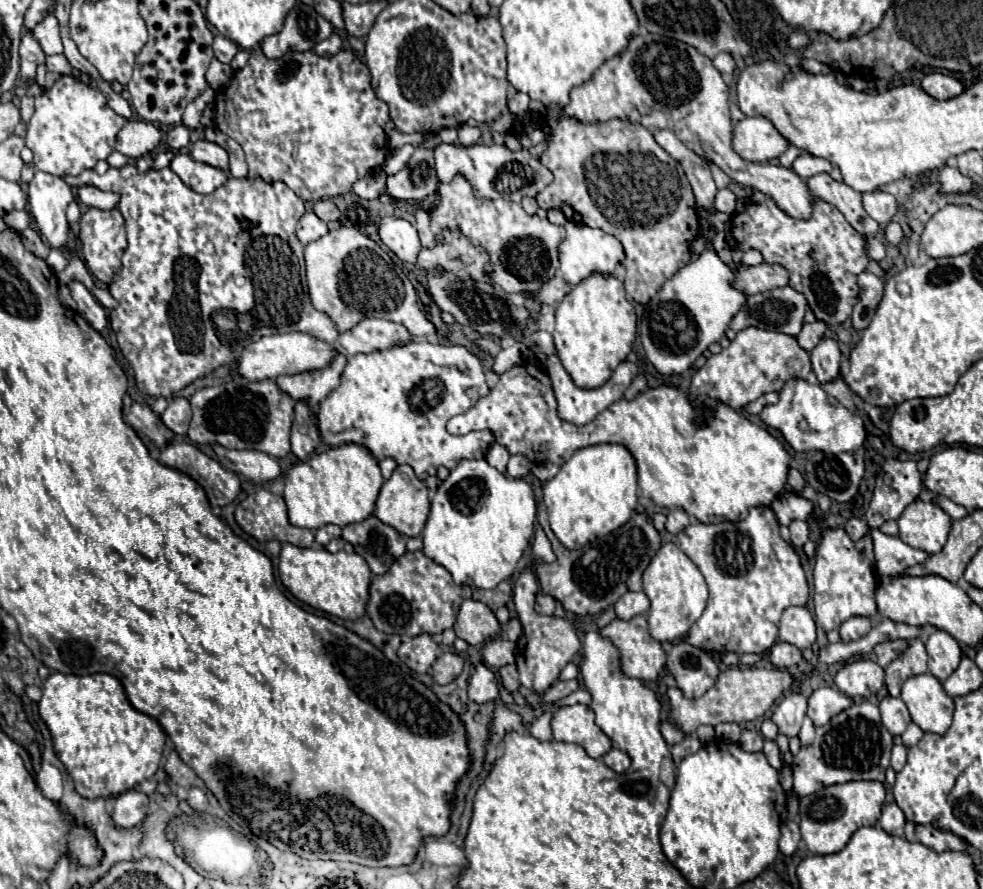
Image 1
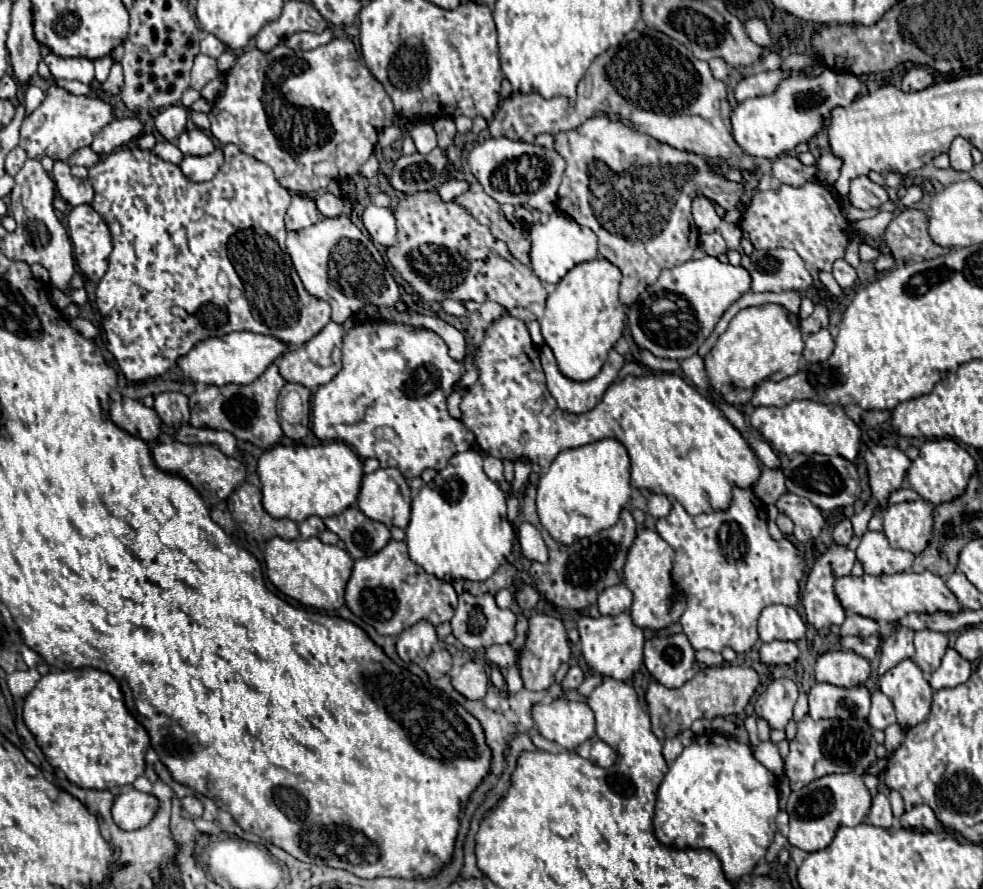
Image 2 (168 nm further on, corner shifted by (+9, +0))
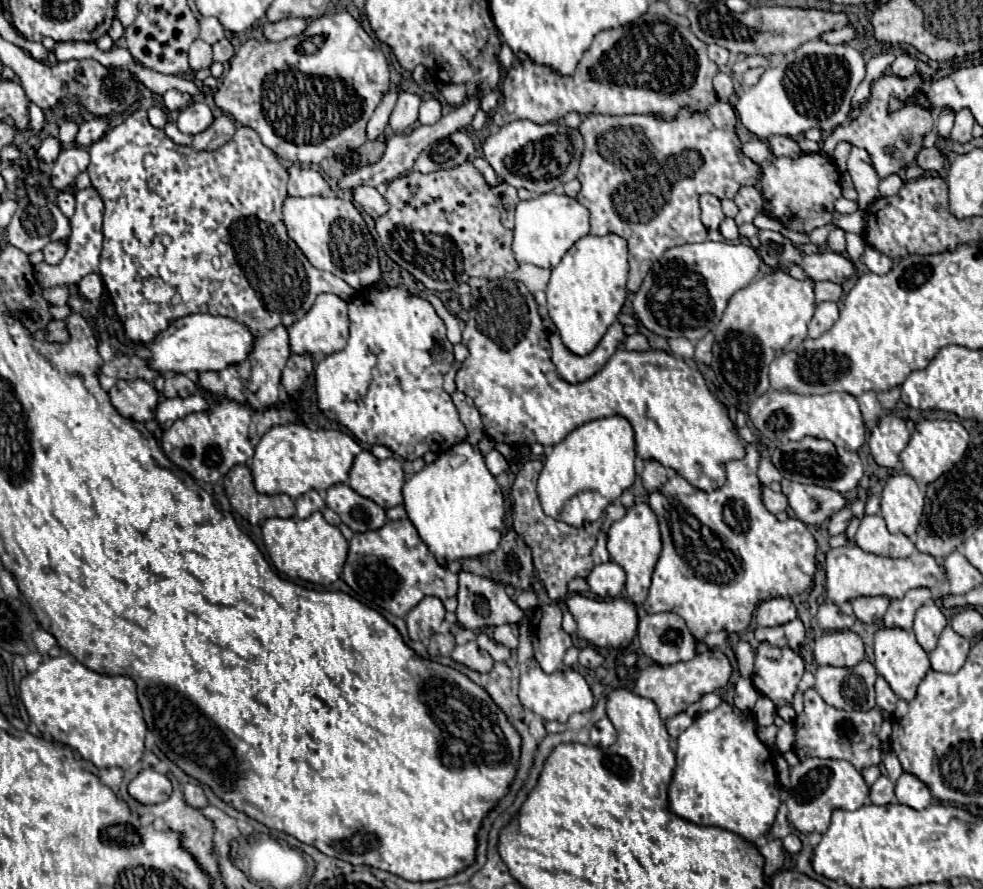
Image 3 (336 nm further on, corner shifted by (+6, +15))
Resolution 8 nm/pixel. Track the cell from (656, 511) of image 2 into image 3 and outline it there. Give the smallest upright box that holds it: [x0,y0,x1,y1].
[640,460,666,490]

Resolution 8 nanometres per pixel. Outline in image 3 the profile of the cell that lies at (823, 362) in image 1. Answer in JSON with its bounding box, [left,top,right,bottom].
[808,302,838,338]

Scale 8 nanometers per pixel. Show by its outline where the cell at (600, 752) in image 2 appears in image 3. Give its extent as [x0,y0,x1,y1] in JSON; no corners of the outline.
[590,716,616,748]

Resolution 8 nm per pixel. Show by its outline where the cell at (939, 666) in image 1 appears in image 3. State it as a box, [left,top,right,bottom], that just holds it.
[912,602,948,652]

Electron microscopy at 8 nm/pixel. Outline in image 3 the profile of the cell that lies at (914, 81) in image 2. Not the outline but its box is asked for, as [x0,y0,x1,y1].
[890,54,918,78]

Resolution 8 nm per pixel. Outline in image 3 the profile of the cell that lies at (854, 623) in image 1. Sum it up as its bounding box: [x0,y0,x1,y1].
[852,596,890,624]

